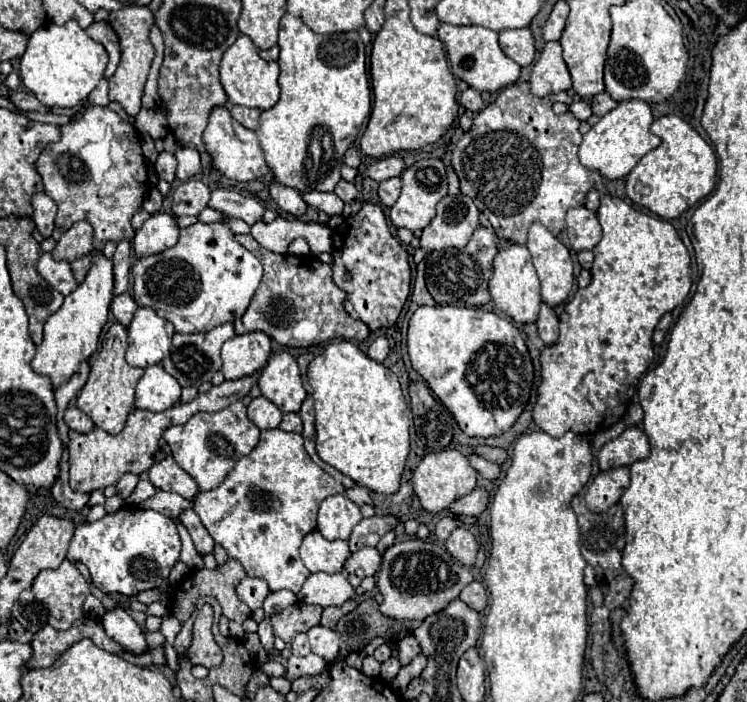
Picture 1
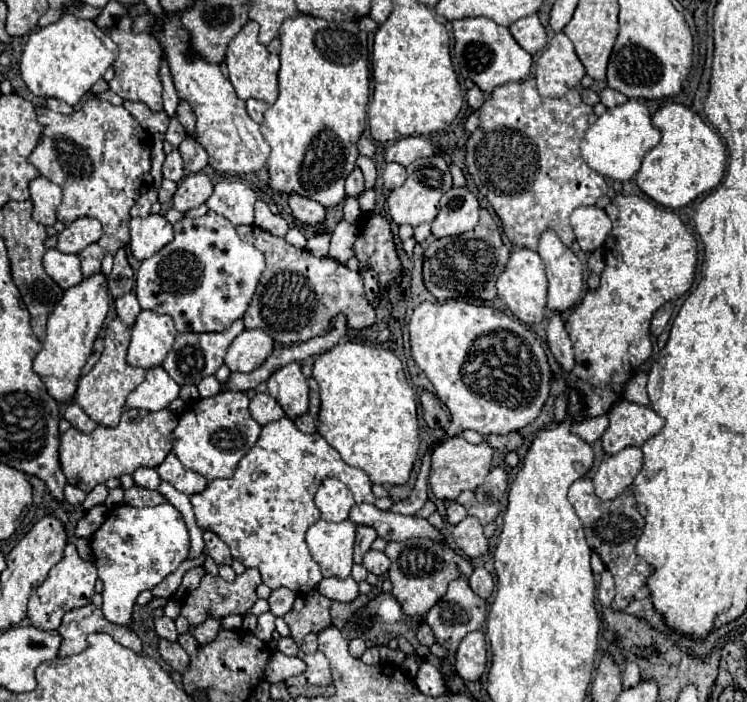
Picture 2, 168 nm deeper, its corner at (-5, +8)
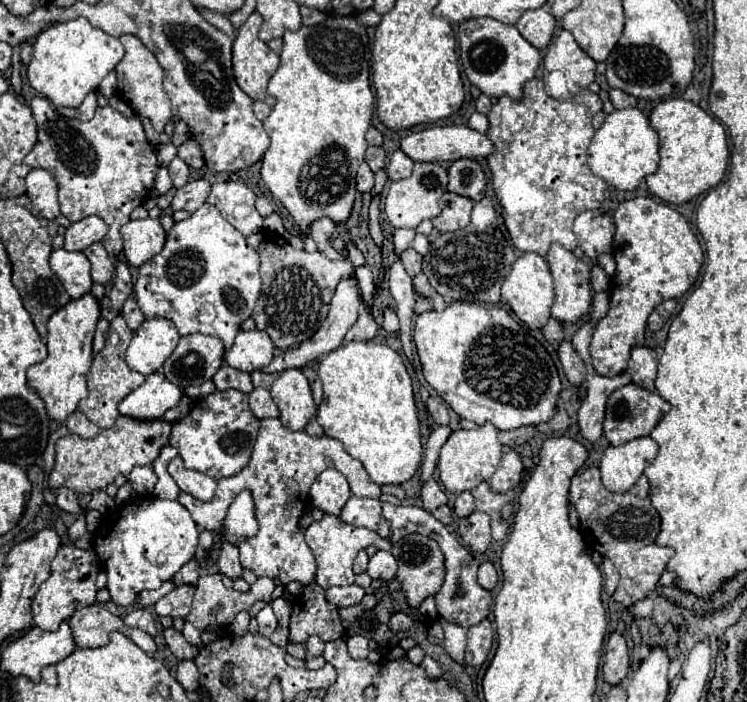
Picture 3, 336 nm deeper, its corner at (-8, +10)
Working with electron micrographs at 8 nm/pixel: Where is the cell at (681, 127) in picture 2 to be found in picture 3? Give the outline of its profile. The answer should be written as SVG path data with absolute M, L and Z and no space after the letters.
M668 98L652 110L650 124L660 134L658 170L646 176L654 196L670 204L684 204L720 184L730 163L730 150L724 126L714 116L684 98Z

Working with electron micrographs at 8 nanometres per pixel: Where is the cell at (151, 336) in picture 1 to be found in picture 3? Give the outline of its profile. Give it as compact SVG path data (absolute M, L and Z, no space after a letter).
M144 320L134 332L134 338L126 350L126 364L132 370L148 376L162 368L166 358L174 352L178 340L180 334L172 320Z

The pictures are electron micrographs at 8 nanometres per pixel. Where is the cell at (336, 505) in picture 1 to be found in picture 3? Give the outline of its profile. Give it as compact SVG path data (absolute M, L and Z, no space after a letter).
M324 470L310 488L310 500L324 514L338 516L350 498L348 480L338 470Z

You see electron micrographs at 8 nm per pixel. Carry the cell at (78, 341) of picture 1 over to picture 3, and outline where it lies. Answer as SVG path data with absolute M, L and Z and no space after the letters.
M88 292L76 300L70 300L48 320L48 338L46 338L48 356L42 362L32 364L26 376L28 376L28 384L44 400L48 416L52 420L64 422L76 410L78 402L84 396L88 396L86 374L92 364L92 338L100 312L102 312L100 302L92 292Z

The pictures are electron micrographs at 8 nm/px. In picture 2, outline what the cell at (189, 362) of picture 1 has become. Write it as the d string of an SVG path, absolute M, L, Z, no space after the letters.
M237 320L233 322L231 328L227 328L225 332L203 332L203 334L195 334L195 332L189 332L189 334L179 334L177 336L177 342L173 344L173 350L167 354L165 362L163 362L163 368L165 372L179 384L179 386L185 386L185 384L199 384L203 378L207 376L213 376L219 366L223 364L223 358L225 358L225 352L229 348L229 344L233 342L233 338L237 334L241 334L245 330L243 322Z

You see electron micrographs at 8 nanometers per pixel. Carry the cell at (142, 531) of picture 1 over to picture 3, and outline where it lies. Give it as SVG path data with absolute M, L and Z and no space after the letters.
M154 496L148 498L140 498L134 500L132 504L126 504L126 510L116 510L112 514L108 514L102 520L100 530L94 536L94 552L100 558L106 574L108 574L108 592L110 598L116 606L130 606L134 604L134 600L142 590L152 590L152 588L160 588L162 582L170 580L188 560L194 558L196 548L198 548L198 526L192 520L190 512L176 500L160 500Z

